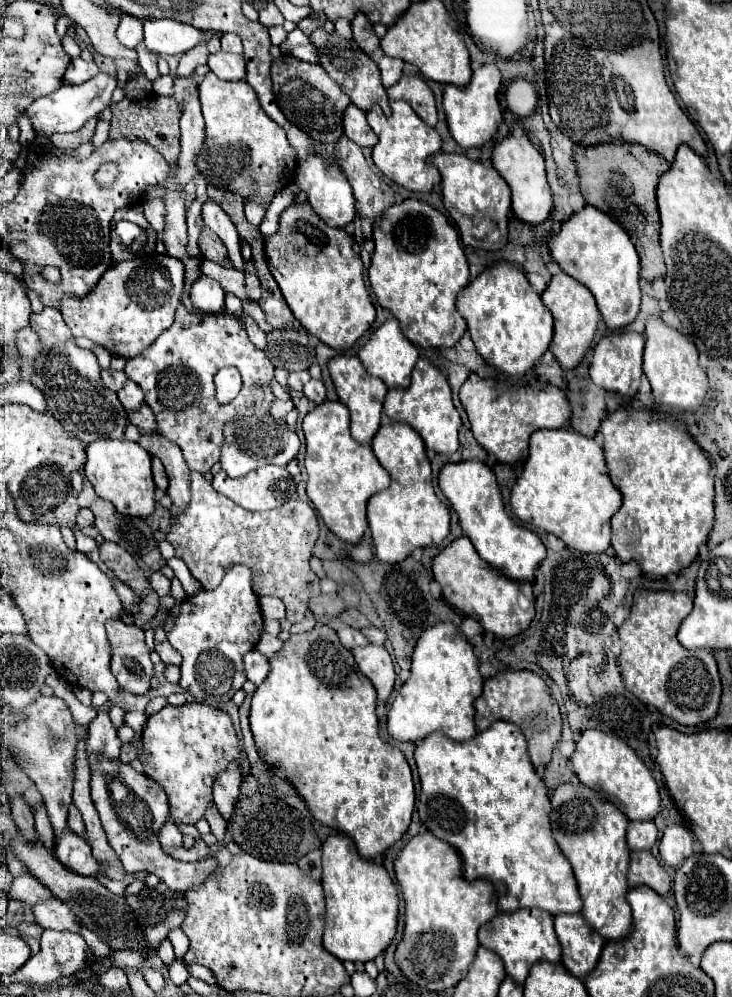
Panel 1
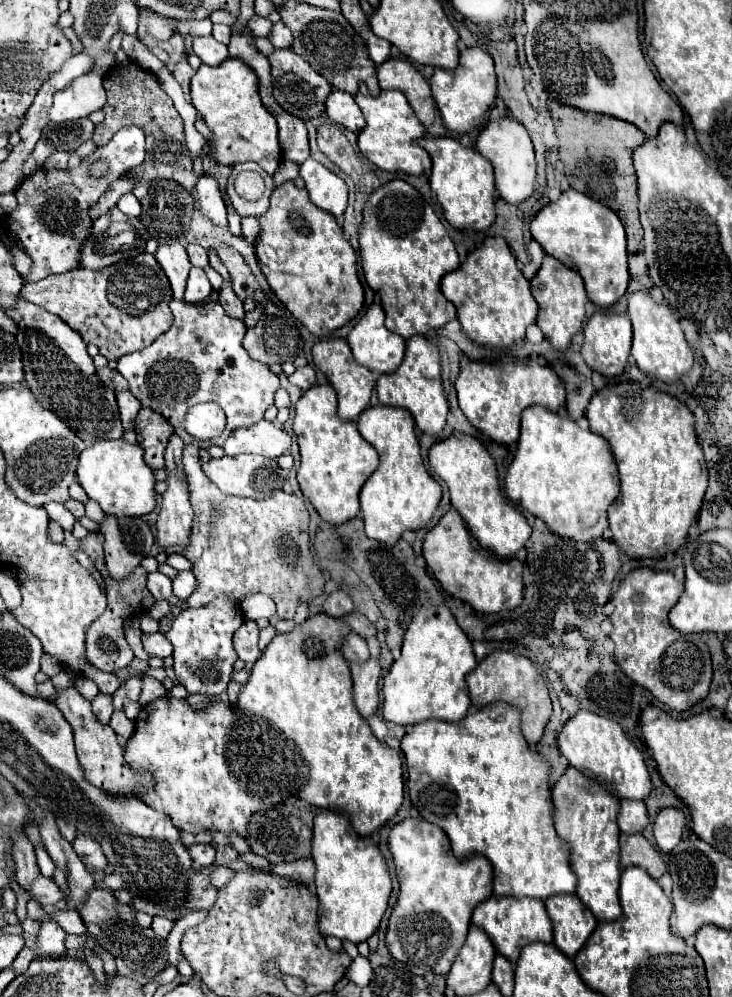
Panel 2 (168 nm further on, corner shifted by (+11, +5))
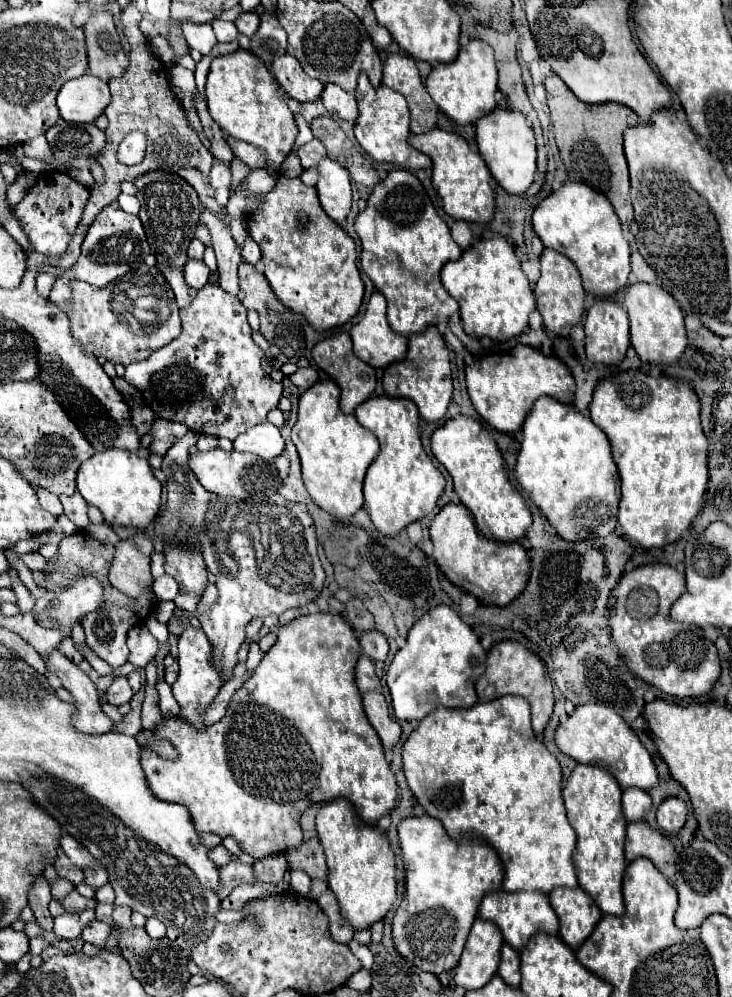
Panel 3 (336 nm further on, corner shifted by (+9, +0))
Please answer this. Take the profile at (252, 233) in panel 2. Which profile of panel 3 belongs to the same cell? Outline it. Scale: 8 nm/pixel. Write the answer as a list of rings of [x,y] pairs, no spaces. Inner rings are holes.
[[[247,238],[247,240],[245,240],[243,250],[241,250],[241,256],[243,256],[245,262],[251,262],[253,266],[259,264],[259,260],[261,260],[261,250],[259,250],[259,246],[257,246],[257,242],[255,242],[253,238]]]

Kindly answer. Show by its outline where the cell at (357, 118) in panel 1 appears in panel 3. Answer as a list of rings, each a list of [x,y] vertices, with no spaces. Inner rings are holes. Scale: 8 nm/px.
[[[327,84],[325,90],[321,92],[321,102],[325,104],[325,108],[331,112],[331,114],[337,114],[339,118],[347,120],[347,122],[355,122],[357,120],[357,102],[355,102],[355,96],[341,90],[339,86],[335,84]]]

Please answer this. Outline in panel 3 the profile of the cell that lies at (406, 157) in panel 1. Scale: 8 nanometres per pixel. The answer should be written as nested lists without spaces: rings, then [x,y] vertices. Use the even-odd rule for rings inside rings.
[[[359,74],[359,86],[357,86],[357,104],[359,104],[359,116],[355,120],[355,138],[359,140],[361,148],[377,162],[391,162],[407,170],[427,168],[431,166],[429,156],[415,150],[407,138],[409,138],[409,108],[403,98],[403,94],[379,86],[373,88],[369,84],[367,74]]]

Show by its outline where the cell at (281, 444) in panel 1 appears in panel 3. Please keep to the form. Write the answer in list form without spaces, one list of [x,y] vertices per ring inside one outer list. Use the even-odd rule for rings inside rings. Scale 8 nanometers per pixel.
[[[265,422],[265,424],[253,426],[251,430],[239,434],[239,438],[235,438],[233,446],[239,452],[251,452],[263,460],[273,460],[283,452],[285,442],[283,442],[279,428]]]

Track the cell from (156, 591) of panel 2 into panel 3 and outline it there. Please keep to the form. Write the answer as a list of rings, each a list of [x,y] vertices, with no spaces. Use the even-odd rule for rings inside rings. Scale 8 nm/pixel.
[[[163,574],[159,578],[155,578],[153,582],[153,592],[161,598],[161,600],[173,600],[179,594],[179,586],[175,582],[175,578],[171,578],[169,574]]]

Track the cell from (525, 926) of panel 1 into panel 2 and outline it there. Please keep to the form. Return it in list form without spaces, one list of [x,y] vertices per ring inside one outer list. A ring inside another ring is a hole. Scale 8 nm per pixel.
[[[493,895],[481,905],[477,905],[477,909],[473,911],[473,925],[483,929],[493,941],[497,953],[509,959],[511,963],[517,963],[521,949],[527,947],[529,943],[535,943],[535,941],[553,943],[553,933],[551,933],[553,929],[551,929],[551,921],[545,911],[545,905],[543,901],[531,899],[531,897],[517,899],[517,897],[495,897]]]

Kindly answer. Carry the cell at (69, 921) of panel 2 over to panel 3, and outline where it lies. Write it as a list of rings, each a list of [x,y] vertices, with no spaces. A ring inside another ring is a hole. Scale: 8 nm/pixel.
[[[93,920],[93,922],[83,930],[81,938],[83,938],[85,942],[91,942],[91,944],[97,946],[97,948],[105,948],[109,934],[111,934],[111,926],[109,926],[109,924],[105,924],[105,922],[101,922],[101,920]]]

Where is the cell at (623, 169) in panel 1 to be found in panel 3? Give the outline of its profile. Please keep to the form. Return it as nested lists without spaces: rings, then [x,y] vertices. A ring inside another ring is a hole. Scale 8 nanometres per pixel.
[[[551,72],[545,80],[547,104],[551,110],[551,122],[555,128],[555,142],[561,152],[561,160],[567,166],[569,180],[585,182],[605,194],[613,204],[619,220],[629,226],[633,222],[633,206],[629,198],[629,170],[623,154],[623,130],[627,126],[637,126],[639,116],[617,102],[605,104],[585,104],[569,90],[569,86]]]

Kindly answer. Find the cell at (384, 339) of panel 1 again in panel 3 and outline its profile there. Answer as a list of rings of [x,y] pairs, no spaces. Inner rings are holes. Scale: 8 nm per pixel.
[[[375,292],[369,298],[363,318],[351,328],[355,354],[373,368],[385,368],[391,362],[399,362],[407,352],[407,338],[391,330],[385,310],[385,296]]]

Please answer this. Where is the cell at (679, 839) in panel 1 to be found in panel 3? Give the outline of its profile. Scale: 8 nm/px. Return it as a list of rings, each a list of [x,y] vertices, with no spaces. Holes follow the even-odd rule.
[[[675,796],[665,798],[657,808],[657,822],[667,834],[677,834],[685,824],[685,816],[687,816],[687,806],[681,798]]]

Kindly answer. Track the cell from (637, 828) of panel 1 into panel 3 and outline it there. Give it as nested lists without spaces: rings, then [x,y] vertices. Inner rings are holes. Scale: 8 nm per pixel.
[[[629,788],[623,790],[623,814],[627,822],[645,820],[645,814],[651,810],[651,796],[647,790]]]

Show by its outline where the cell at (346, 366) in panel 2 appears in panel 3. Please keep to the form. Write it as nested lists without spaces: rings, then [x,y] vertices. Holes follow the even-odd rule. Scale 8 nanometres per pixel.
[[[339,332],[335,334],[333,338],[323,338],[315,348],[313,348],[313,360],[317,362],[317,366],[321,370],[325,370],[335,382],[337,386],[341,388],[341,410],[345,414],[353,414],[355,408],[359,404],[363,404],[371,394],[373,394],[373,388],[375,388],[375,368],[371,368],[367,362],[359,360],[353,352],[353,342],[351,342],[351,336],[349,332]]]

